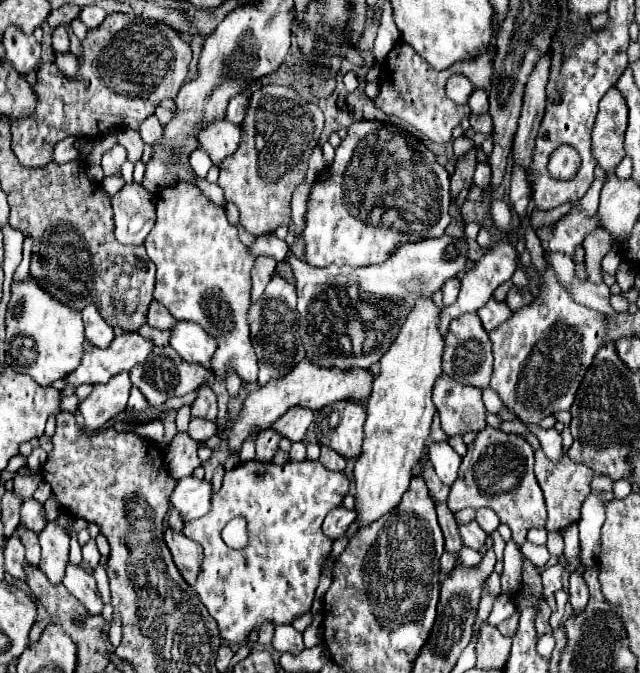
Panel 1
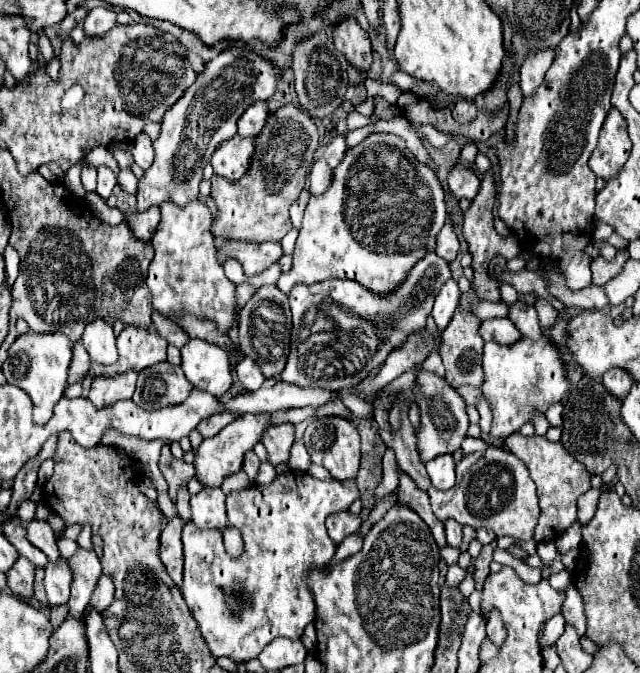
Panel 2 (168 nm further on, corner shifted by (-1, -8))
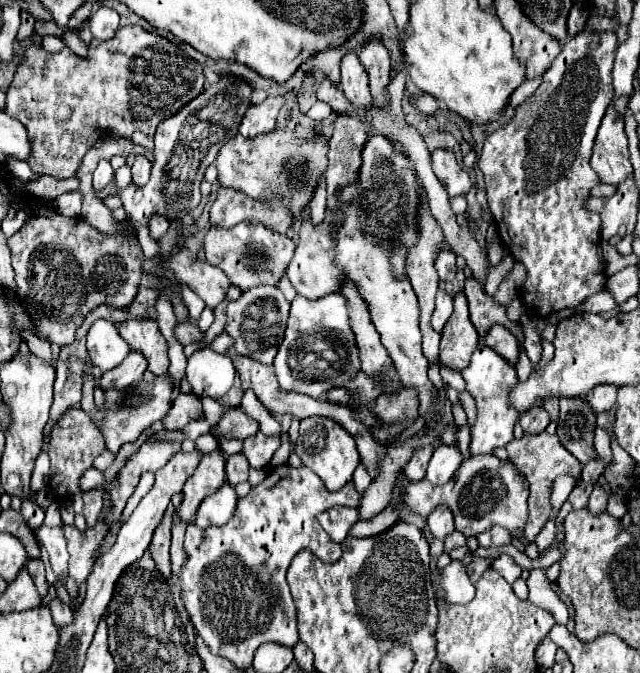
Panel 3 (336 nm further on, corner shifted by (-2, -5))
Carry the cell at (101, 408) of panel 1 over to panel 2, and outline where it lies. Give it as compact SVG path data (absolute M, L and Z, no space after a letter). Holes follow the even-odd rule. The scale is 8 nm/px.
M131 370L115 376L95 376L91 384L89 400L97 408L103 408L117 400L127 400L133 396L135 380L137 380L137 372L131 372Z

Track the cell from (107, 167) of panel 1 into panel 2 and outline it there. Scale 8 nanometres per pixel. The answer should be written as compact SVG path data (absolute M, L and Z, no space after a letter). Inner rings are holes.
M99 166L97 168L97 194L101 198L109 198L111 190L115 188L117 180L115 180L115 172L107 166Z

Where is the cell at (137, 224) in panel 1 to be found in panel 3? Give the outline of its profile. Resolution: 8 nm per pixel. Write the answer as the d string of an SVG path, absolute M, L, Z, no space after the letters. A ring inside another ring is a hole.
M152 217L150 223L148 223L150 237L158 241L158 239L168 231L168 227L170 227L170 221L168 221L168 219L164 219L164 217Z

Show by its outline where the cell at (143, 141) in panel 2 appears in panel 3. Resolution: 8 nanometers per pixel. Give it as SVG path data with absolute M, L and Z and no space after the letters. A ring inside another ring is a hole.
M136 155L136 161L132 165L132 181L136 185L146 185L150 179L150 161L146 155Z

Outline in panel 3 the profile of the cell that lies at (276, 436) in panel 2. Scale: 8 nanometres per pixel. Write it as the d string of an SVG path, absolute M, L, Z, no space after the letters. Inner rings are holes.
M258 431L256 435L248 437L244 441L244 449L242 453L246 455L250 467L256 467L256 469L264 469L268 467L272 455L276 453L276 449L280 447L280 437L278 435L264 435L262 431Z

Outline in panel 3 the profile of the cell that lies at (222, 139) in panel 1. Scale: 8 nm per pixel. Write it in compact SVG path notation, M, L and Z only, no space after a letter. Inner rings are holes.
M274 129L254 139L244 139L238 133L234 139L224 143L216 157L218 181L224 187L244 191L252 199L274 199L274 195L282 195L286 207L290 207L292 215L298 217L298 213L308 205L318 177L326 171L326 145L324 137L306 143L286 129Z

